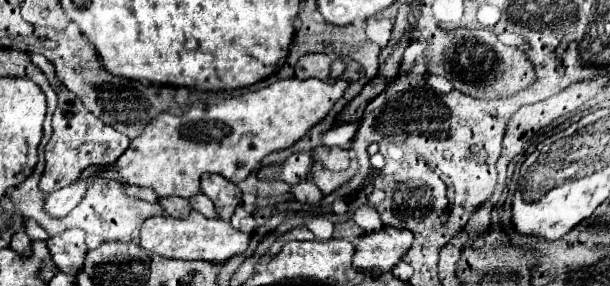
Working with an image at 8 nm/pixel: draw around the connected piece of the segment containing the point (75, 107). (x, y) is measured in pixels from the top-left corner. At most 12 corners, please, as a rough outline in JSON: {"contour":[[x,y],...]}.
{"contour":[[42,54],[30,60],[58,96],[40,178],[44,194],[88,166],[116,162],[130,140],[58,80]]}

